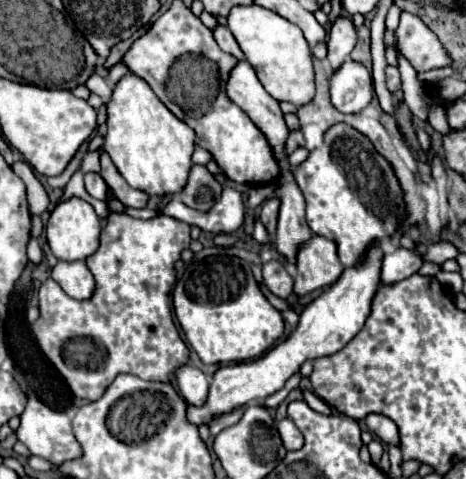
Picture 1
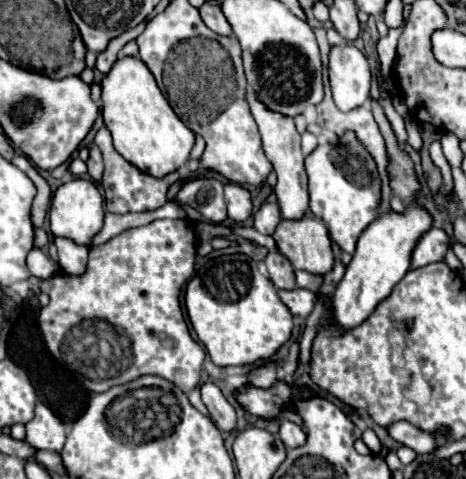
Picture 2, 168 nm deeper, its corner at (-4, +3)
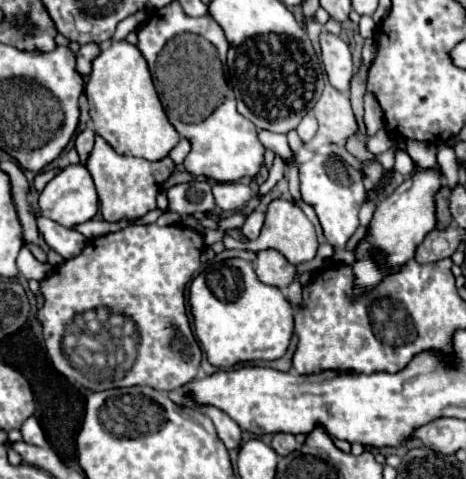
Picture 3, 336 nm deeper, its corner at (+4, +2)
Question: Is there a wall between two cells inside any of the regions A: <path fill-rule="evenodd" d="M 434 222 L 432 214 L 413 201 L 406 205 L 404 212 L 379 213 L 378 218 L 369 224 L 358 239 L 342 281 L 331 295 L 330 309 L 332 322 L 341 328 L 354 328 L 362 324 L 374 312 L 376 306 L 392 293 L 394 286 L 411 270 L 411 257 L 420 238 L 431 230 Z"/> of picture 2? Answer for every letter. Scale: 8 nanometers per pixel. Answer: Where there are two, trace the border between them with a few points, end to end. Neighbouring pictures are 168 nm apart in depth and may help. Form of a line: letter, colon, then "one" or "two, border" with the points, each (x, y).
A: one

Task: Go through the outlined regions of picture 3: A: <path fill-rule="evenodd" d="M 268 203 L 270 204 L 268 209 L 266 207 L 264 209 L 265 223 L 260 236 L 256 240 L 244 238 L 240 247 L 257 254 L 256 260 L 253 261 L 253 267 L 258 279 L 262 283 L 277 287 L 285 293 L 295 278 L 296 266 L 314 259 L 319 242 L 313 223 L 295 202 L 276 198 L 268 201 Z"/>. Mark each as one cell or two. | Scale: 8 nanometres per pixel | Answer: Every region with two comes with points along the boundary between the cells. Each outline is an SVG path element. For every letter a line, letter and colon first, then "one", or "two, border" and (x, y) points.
A: two, border (257, 254), (260, 250), (274, 248), (295, 266)

